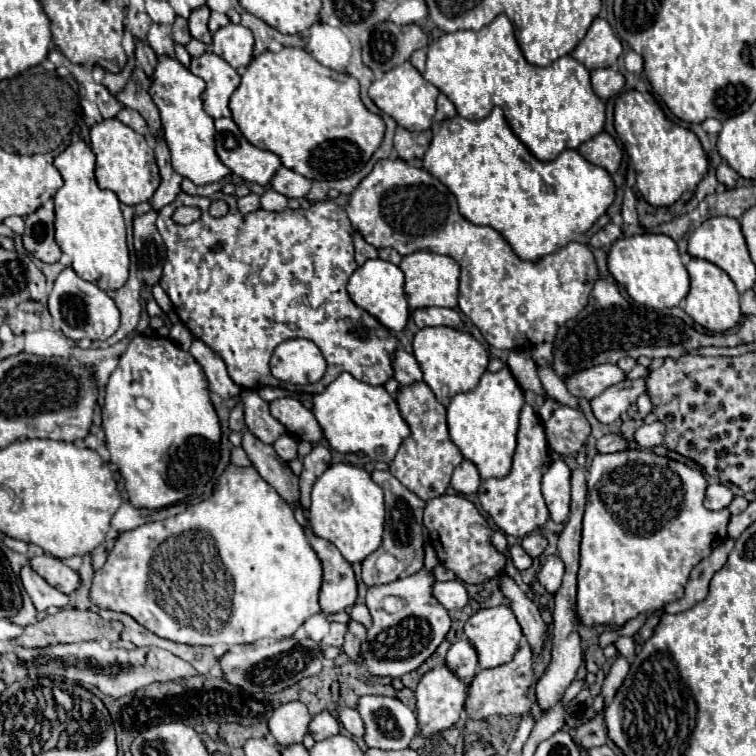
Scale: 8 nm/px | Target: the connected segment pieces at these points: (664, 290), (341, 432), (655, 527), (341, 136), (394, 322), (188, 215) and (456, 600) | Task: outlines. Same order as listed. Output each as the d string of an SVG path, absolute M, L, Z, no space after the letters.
M636 234L616 240L608 252L608 270L634 302L656 310L680 306L690 290L688 272L680 262L678 246L664 234Z
M342 372L324 388L324 392L312 396L312 414L332 450L342 454L364 452L372 462L380 460L390 464L400 444L410 436L410 428L400 416L396 400L384 390L384 386L370 386L354 380L348 372Z
M640 450L596 454L586 484L588 500L580 542L576 614L580 624L588 628L622 626L642 612L654 612L664 604L680 600L690 570L728 538L726 524L730 512L710 512L704 508L706 480L698 468Z
M282 48L276 54L264 52L256 56L242 74L242 84L230 98L230 112L250 144L274 152L286 168L310 180L338 180L356 174L378 150L386 130L382 118L368 112L362 104L356 78L322 66L302 48Z
M380 258L366 260L366 264L360 266L350 276L348 294L350 294L350 298L354 300L356 306L370 312L390 332L404 330L404 326L408 322L408 316L410 316L408 302L406 302L406 296L404 296L404 274L392 262L386 262L386 260L380 260Z
M182 206L175 210L172 219L174 222L187 225L200 218L201 212L198 208Z
M450 580L450 582L436 582L434 588L434 598L446 608L446 610L460 610L468 604L468 592L460 580Z

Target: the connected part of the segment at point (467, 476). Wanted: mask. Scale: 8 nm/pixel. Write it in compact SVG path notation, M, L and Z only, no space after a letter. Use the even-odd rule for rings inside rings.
M462 460L462 464L454 468L450 486L458 494L474 494L478 490L478 486L480 486L480 476L478 476L476 466L472 462L468 462L468 460Z

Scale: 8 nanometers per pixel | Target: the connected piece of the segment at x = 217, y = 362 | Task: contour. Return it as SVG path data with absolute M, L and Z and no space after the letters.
M194 340L188 352L202 366L202 370L206 374L206 380L208 380L210 392L218 394L224 400L234 398L234 396L240 394L242 388L238 384L234 384L232 378L228 376L226 364L206 344L202 344L202 340Z

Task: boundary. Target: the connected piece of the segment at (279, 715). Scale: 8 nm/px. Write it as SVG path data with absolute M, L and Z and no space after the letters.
M286 702L278 710L274 710L268 720L268 728L280 746L302 742L302 736L308 732L310 722L308 708L302 702Z

